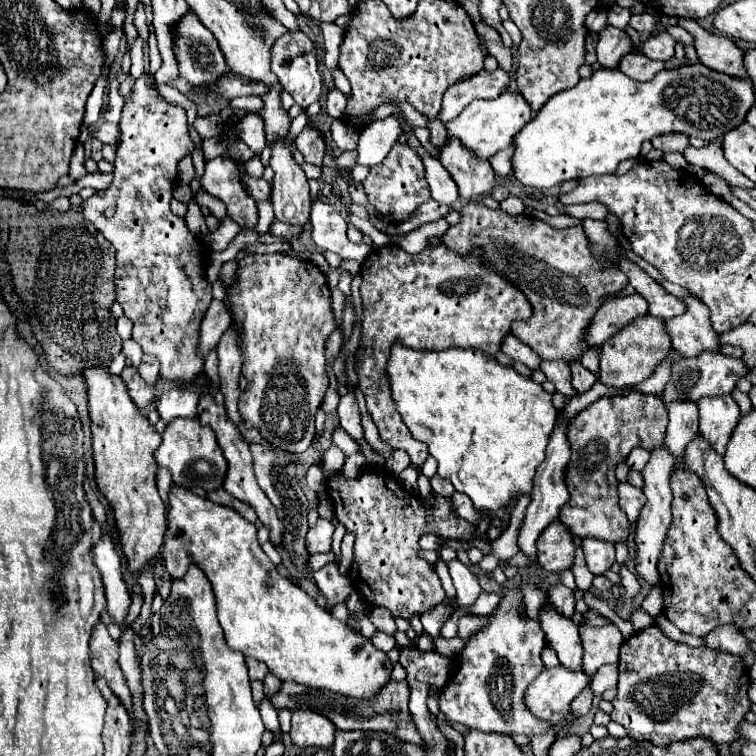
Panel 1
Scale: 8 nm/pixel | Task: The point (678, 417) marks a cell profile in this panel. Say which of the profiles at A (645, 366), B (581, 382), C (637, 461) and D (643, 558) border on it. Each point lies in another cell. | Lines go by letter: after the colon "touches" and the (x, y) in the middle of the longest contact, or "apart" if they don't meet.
A: apart
B: apart
C: apart
D: touches (670, 450)

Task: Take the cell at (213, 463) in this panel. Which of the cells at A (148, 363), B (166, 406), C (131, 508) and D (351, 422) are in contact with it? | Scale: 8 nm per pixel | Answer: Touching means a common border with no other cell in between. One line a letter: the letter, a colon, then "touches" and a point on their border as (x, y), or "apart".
A: apart
B: touches (182, 417)
C: touches (156, 450)
D: apart

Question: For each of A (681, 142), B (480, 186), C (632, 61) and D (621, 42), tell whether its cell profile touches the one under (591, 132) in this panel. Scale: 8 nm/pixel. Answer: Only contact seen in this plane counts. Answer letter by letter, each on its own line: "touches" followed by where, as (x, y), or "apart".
A: touches (670, 133)
B: apart
C: touches (637, 79)
D: touches (609, 67)

